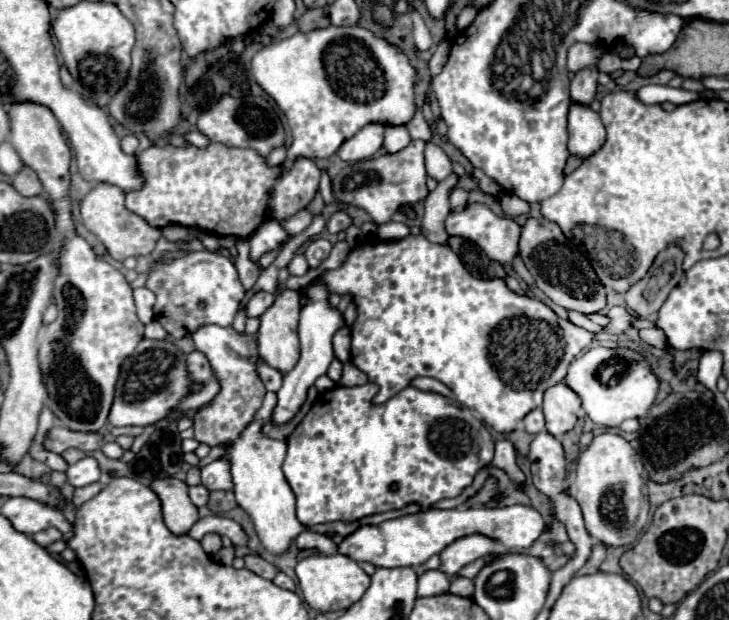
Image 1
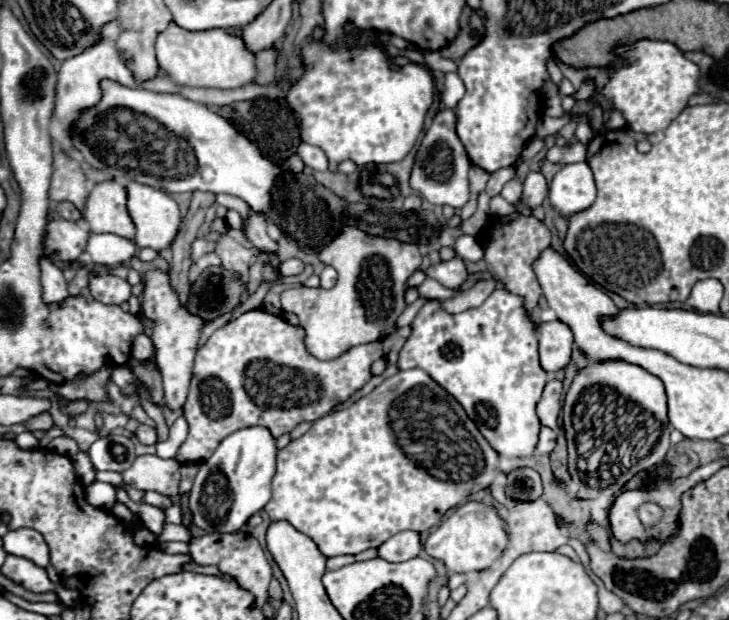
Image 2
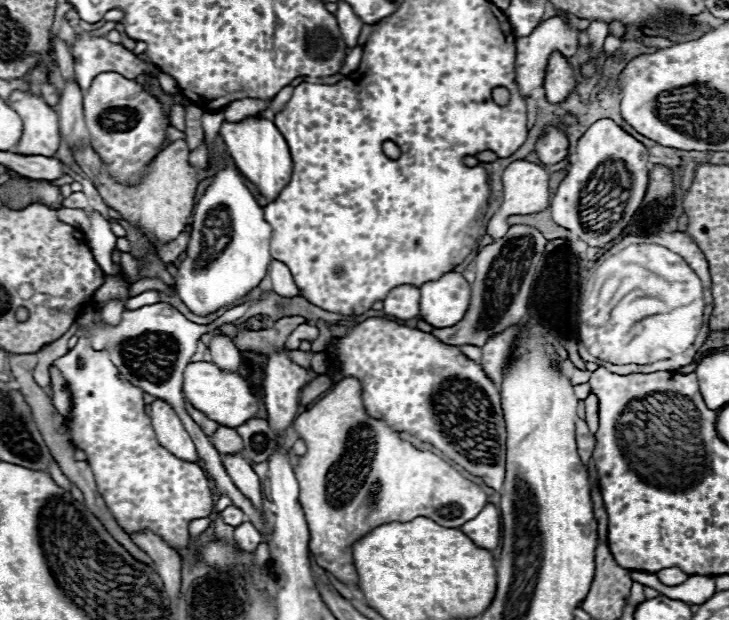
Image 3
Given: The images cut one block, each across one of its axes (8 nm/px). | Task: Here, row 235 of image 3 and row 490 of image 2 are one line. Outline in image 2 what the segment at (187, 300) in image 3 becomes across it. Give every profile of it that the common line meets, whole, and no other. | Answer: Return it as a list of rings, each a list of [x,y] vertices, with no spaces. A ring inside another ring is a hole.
[[[250,426],[226,436],[214,454],[200,464],[190,490],[192,522],[206,532],[238,532],[246,520],[270,500],[270,484],[276,474],[276,438],[264,426]]]

